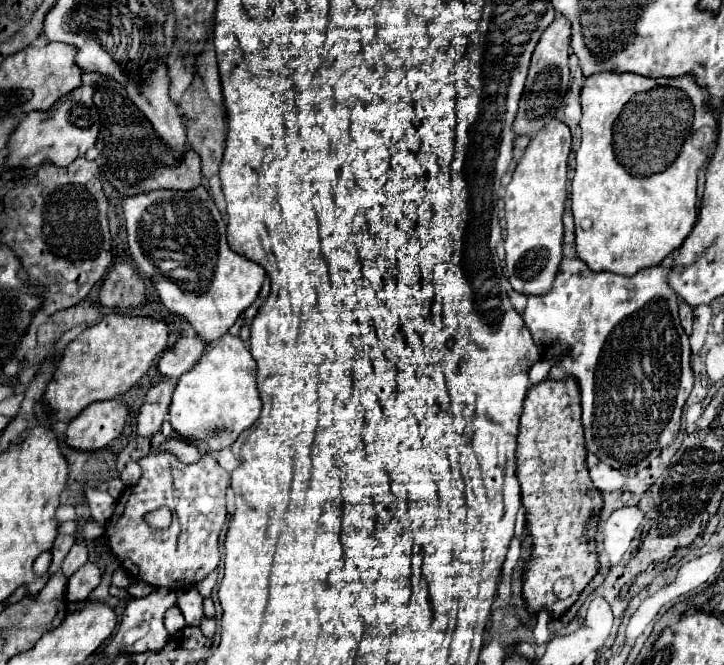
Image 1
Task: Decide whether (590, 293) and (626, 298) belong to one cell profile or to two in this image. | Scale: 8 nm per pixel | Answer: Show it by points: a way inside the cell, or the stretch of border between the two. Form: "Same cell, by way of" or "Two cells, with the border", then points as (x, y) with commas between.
Same cell, by way of (608, 299)

